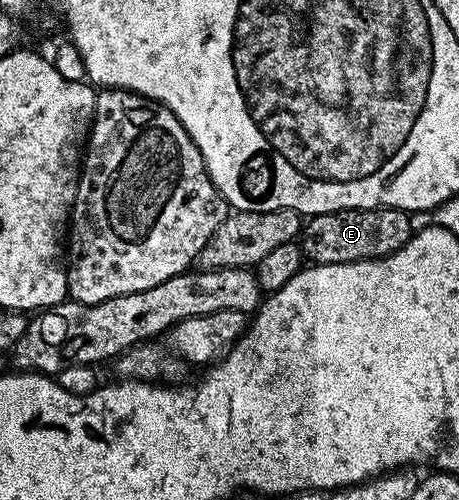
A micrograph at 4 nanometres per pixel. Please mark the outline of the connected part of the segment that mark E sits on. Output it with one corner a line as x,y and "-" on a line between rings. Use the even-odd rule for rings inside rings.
379,208
377,210
333,210
305,219
300,245
307,263
348,264
369,258
383,258
408,244
412,227
410,214
405,210

